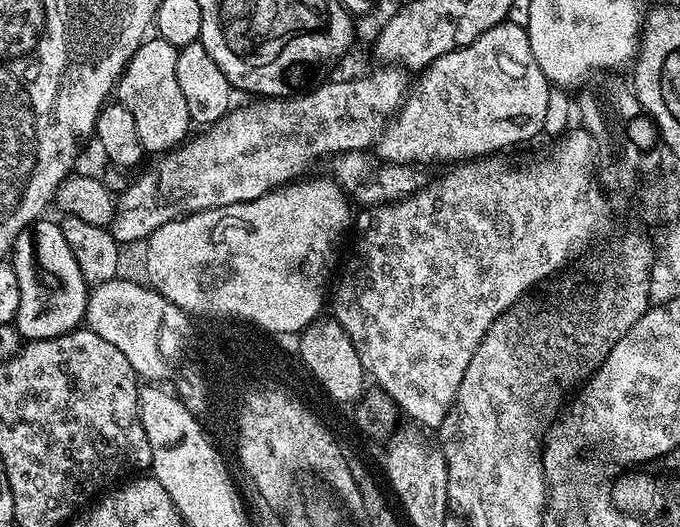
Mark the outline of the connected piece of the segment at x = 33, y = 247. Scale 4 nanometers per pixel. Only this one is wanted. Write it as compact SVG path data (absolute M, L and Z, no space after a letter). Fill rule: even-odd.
M41 218L24 228L14 249L14 256L24 260L18 282L20 298L14 327L25 341L49 340L73 332L81 327L87 310L90 286L82 278L82 270L78 270L74 250L66 244L59 223L48 219Z

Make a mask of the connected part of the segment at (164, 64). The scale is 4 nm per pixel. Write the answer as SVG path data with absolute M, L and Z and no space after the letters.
M159 38L145 39L128 59L114 92L119 103L134 106L136 119L141 125L160 124L165 142L172 144L168 146L179 145L180 136L189 135L192 119L186 110L186 98L182 98L182 86L178 86L178 49L170 42Z

